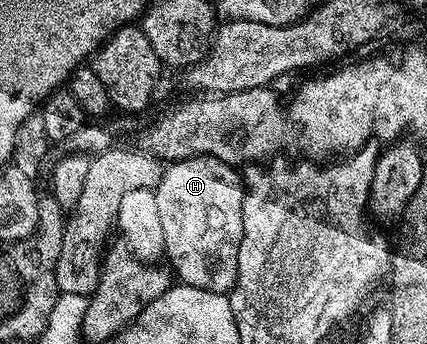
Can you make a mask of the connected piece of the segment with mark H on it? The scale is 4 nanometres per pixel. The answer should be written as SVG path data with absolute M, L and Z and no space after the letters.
M203 154L197 158L184 158L181 162L165 165L162 180L154 188L158 200L158 213L162 223L162 240L166 262L183 285L202 288L210 292L228 294L238 276L238 248L242 240L242 200L244 183L237 167L231 162Z

